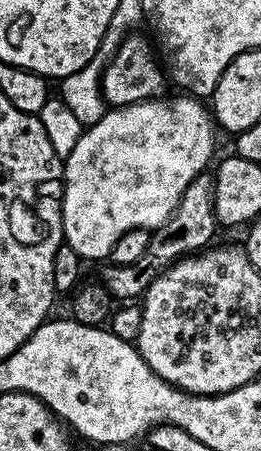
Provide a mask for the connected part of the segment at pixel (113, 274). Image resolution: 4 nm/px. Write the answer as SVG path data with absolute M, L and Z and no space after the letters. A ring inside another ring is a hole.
M204 171L191 181L183 193L179 207L168 218L165 225L153 231L150 248L141 260L134 265L107 265L106 270L100 275L101 281L113 299L120 302L130 302L139 299L149 284L151 284L161 271L167 270L173 263L180 261L185 256L190 256L211 245L218 223L216 210L213 208L214 192L216 191L215 175L211 171Z

